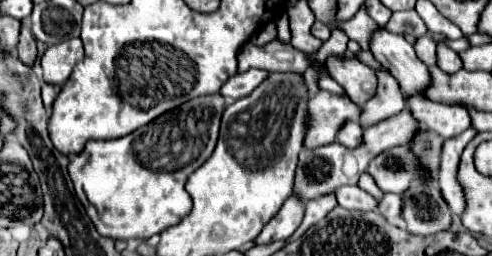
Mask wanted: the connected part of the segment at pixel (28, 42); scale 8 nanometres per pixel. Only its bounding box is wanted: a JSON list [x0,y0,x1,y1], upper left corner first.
[17,21,37,67]

